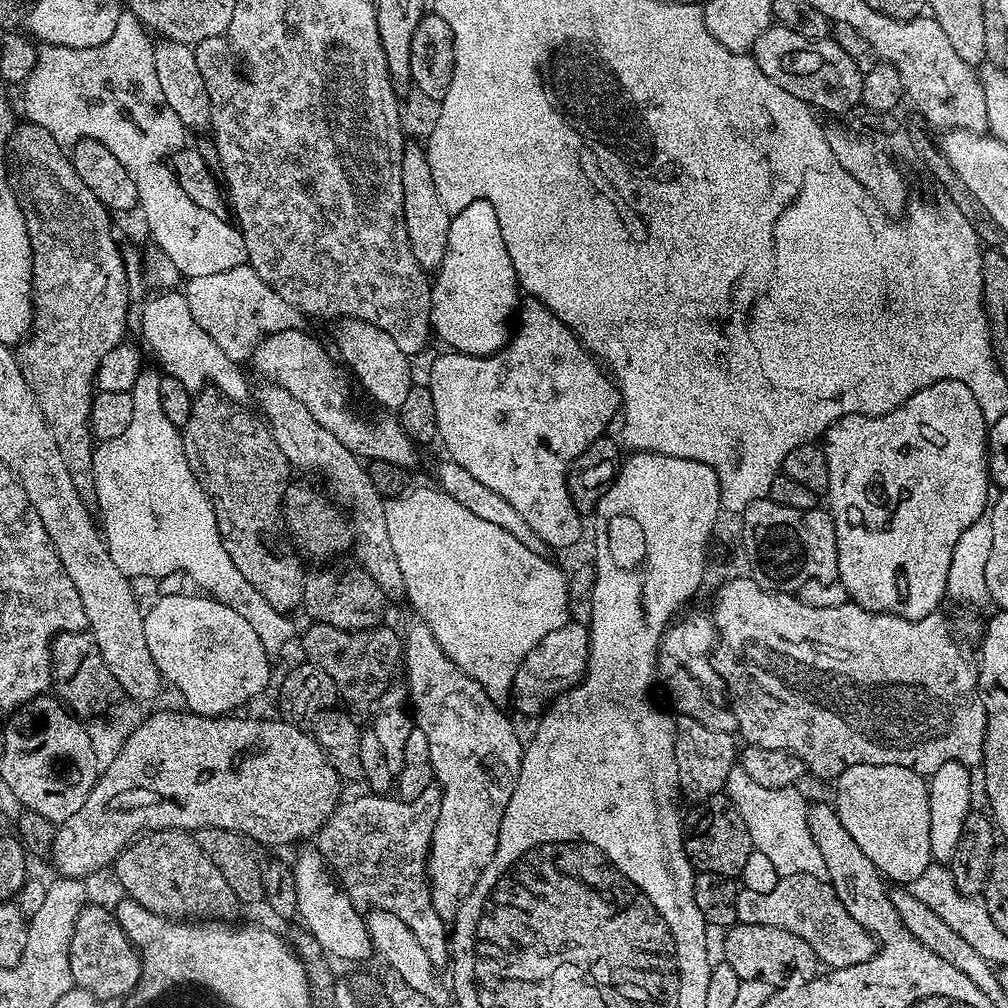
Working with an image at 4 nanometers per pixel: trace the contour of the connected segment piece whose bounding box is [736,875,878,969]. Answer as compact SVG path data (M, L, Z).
M780 876L774 890L766 894L741 887L736 894L736 919L742 924L778 926L778 930L798 934L823 963L828 963L829 969L858 966L858 962L869 960L878 947L877 937L850 918L846 906L838 902L832 885L813 876Z

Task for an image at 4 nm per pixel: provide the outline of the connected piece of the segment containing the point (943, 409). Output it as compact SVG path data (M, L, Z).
M943 380L926 386L926 390L918 390L918 394L906 398L902 406L898 406L893 412L886 413L885 416L850 414L838 418L824 431L822 447L826 454L826 466L830 466L830 482L826 499L828 499L827 507L830 509L830 515L836 527L838 579L842 582L842 586L846 586L851 603L871 612L885 612L907 620L926 618L941 607L940 603L946 600L948 591L950 558L954 555L954 546L958 546L958 538L962 538L962 530L966 530L966 526L982 519L990 504L990 496L988 500L988 488L990 489L988 426L988 421L982 418L982 409L979 408L974 394L970 394L968 387L957 380Z

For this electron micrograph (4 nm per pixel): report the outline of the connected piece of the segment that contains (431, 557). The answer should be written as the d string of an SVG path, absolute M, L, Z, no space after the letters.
M413 487L403 496L389 499L384 505L386 526L390 526L390 543L394 545L394 554L398 554L398 567L402 570L406 600L409 600L421 612L417 613L422 617L424 623L430 626L434 638L438 638L438 646L442 646L442 650L462 671L470 674L470 678L474 678L482 687L489 689L493 697L501 698L500 696L504 695L506 698L511 697L514 674L518 674L518 666L522 666L522 658L526 658L526 654L530 654L530 650L534 650L534 646L538 646L538 642L542 642L542 638L546 638L546 634L551 634L553 630L558 630L562 625L569 623L570 581L565 569L551 564L546 558L547 555L522 546L522 542L518 542L518 538L514 538L514 534L506 534L506 530L502 530L502 526L494 526L491 522L485 522L484 519L470 514L470 510L466 510L466 506L454 502L454 498L445 495L439 487L431 487Z

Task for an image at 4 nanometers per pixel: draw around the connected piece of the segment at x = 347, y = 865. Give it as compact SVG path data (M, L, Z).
M432 783L413 800L401 800L392 794L367 795L356 796L353 800L345 799L337 804L334 814L330 814L328 821L316 833L315 847L324 855L325 864L353 904L364 910L381 908L390 914L398 914L398 918L402 918L402 922L414 930L414 938L418 938L422 950L430 954L434 967L443 969L443 964L445 967L450 960L450 932L444 919L434 910L428 879L428 851L440 813L440 786Z

